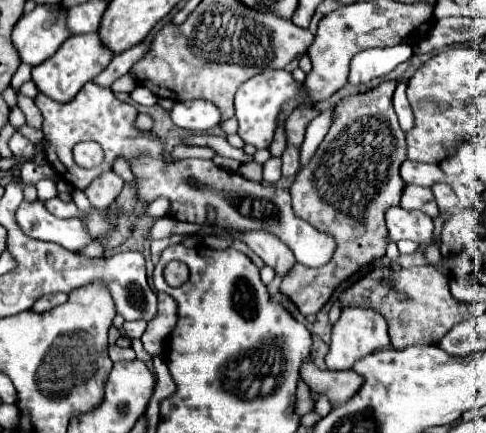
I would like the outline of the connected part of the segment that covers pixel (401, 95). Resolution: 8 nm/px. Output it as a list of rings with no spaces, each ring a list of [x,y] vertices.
[[[399,83],[397,89],[395,89],[395,113],[399,117],[399,125],[403,131],[409,131],[415,123],[415,117],[413,117],[413,111],[409,107],[409,101],[405,97],[405,83]]]

